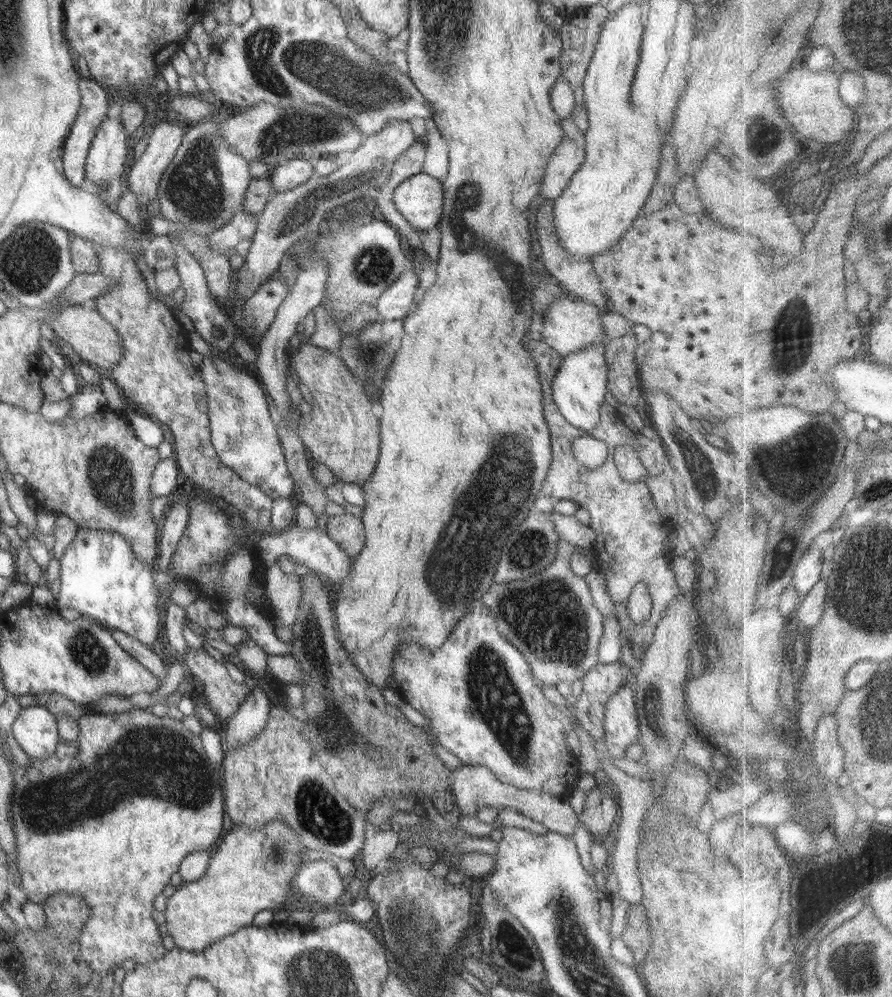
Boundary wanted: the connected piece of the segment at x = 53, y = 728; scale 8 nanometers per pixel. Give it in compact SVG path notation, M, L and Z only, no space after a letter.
M46 706L22 707L11 726L12 736L31 759L46 759L56 753L60 742L57 718Z

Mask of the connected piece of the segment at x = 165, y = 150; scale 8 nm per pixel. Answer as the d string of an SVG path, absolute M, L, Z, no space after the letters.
M168 121L162 122L156 128L148 128L148 145L144 153L133 164L127 176L128 188L136 195L138 207L142 210L142 214L149 203L157 200L160 178L162 178L162 174L168 168L169 163L172 162L178 148L180 148L184 135L184 129L180 124Z

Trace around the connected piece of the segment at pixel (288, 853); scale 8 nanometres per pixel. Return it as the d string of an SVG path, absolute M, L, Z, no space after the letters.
M272 820L256 830L242 824L232 825L210 857L204 876L194 882L183 882L168 897L164 924L175 946L201 954L222 938L253 925L256 914L282 906L291 897L290 884L298 869L309 864L300 856L300 850L300 838L282 820Z

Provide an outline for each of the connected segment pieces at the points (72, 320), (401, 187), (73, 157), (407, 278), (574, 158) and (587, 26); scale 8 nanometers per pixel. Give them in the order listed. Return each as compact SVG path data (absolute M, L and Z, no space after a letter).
M72 305L64 307L60 313L56 313L52 319L48 320L49 326L58 337L65 340L76 351L82 360L100 371L112 369L122 357L122 338L114 330L114 326L102 318L98 311L89 310L82 305Z
M415 174L396 186L393 202L413 229L428 231L442 218L444 186L428 174Z
M80 77L78 80L78 87L81 95L81 105L76 120L72 123L68 138L64 141L64 150L62 153L63 170L66 178L76 186L84 187L85 184L85 162L92 139L98 131L98 127L102 121L108 116L108 101L109 92L106 88L100 86L90 77Z
M407 269L400 274L396 282L388 286L376 299L375 307L381 319L385 321L407 318L404 314L410 310L410 304L418 292L416 282L418 282L416 274L411 269Z
M562 139L548 159L539 194L546 199L556 200L584 161L585 150L578 148L572 139Z
M599 3L587 8L576 18L566 19L558 31L562 39L561 78L564 78L572 89L583 84L586 69L609 18L606 6Z

